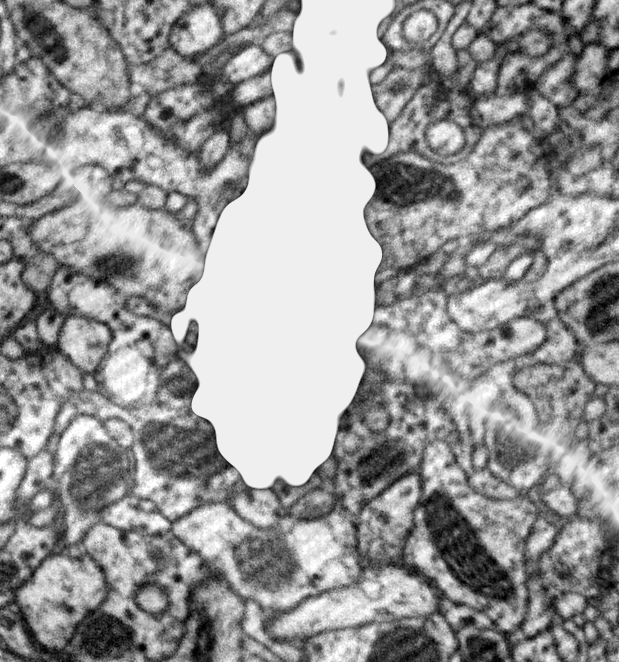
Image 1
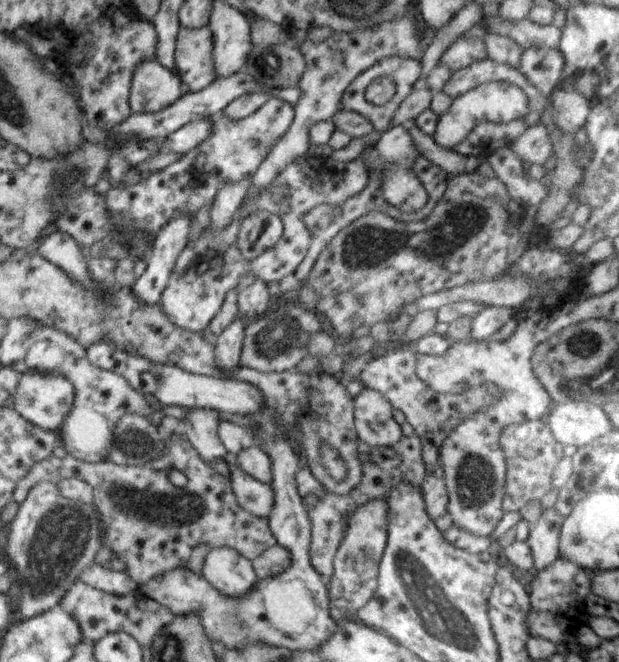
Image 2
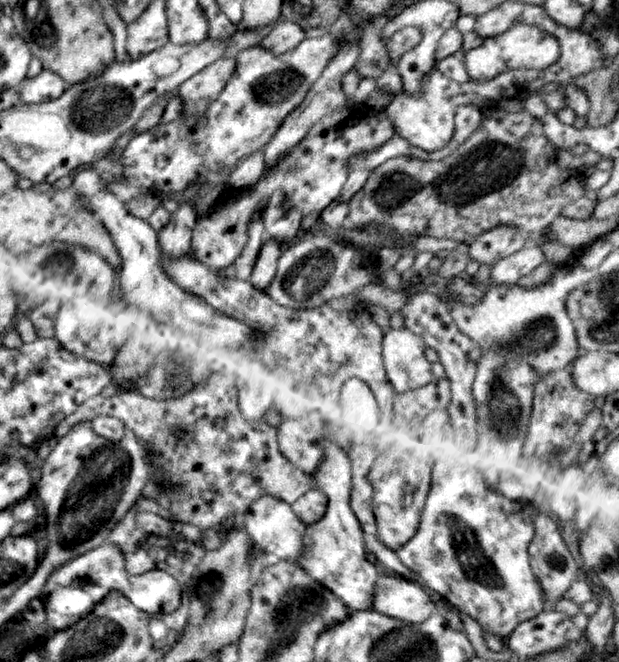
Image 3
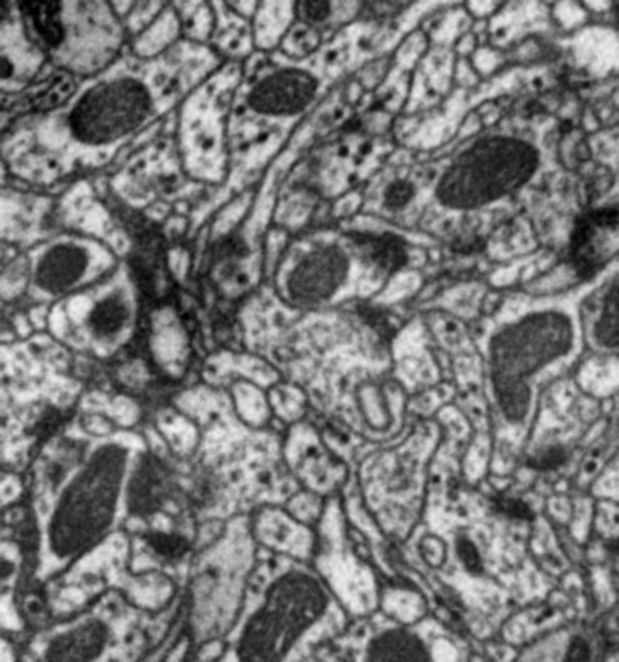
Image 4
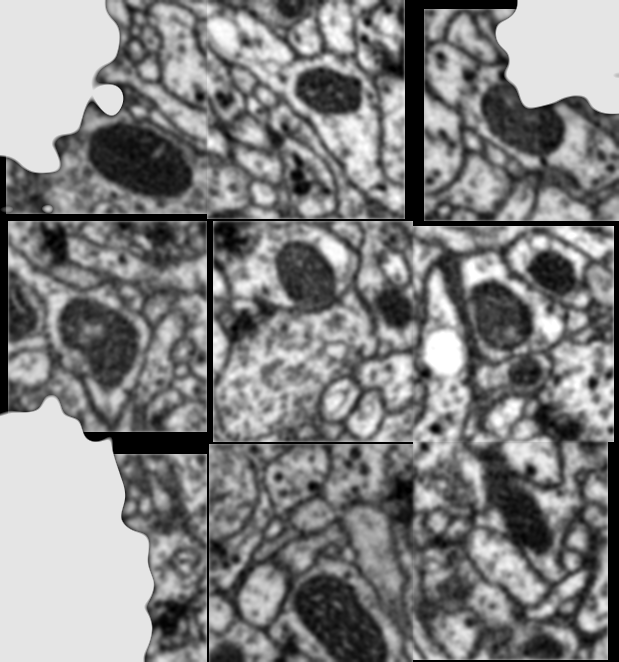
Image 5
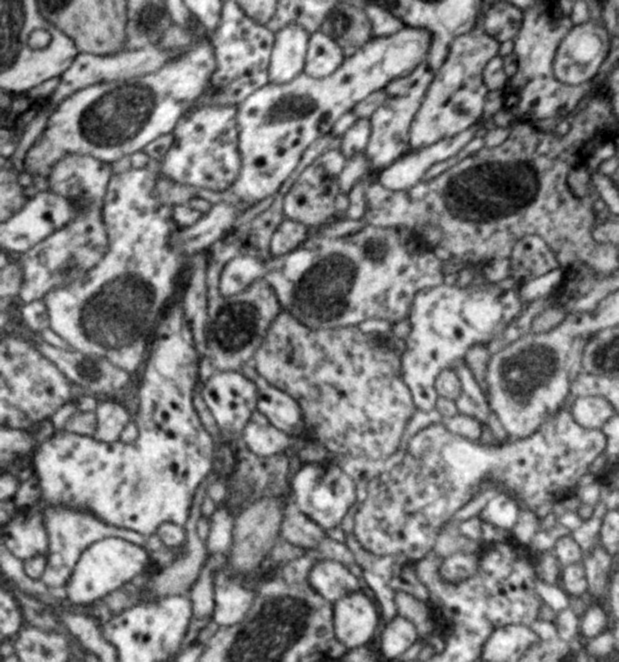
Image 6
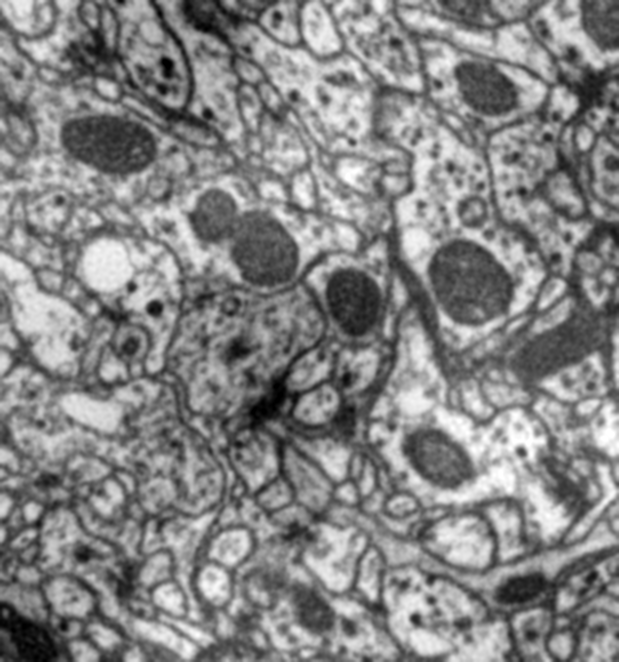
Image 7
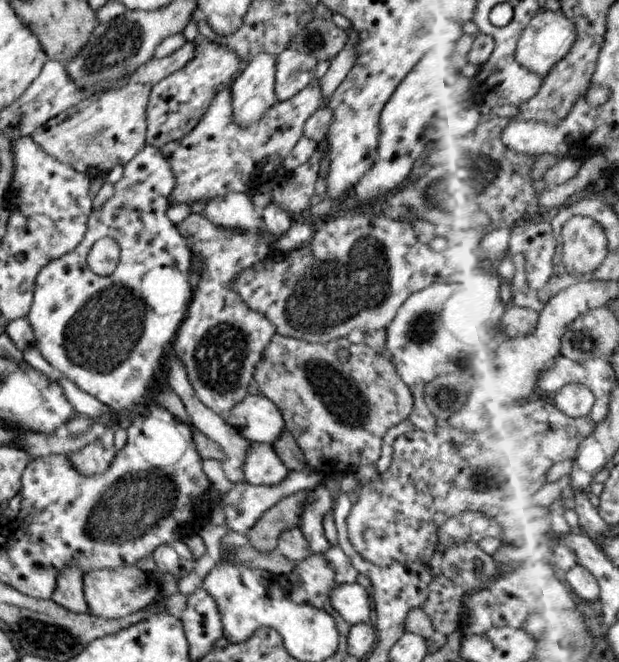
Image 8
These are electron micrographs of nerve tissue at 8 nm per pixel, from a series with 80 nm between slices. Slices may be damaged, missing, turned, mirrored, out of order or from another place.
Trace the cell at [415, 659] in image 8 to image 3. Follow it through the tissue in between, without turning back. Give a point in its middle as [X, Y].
[394, 597]

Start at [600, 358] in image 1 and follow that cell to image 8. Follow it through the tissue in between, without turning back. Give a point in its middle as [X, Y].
[575, 401]

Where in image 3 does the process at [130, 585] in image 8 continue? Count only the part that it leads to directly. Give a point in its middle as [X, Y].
[71, 595]

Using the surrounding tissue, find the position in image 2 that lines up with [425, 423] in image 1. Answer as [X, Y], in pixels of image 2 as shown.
[385, 475]

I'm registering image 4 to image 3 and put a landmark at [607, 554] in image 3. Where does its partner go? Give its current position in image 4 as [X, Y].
[600, 552]

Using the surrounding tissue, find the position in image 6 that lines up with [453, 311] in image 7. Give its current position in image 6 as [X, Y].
[134, 339]

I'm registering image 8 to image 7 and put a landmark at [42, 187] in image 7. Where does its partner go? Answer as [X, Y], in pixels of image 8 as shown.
[532, 224]

